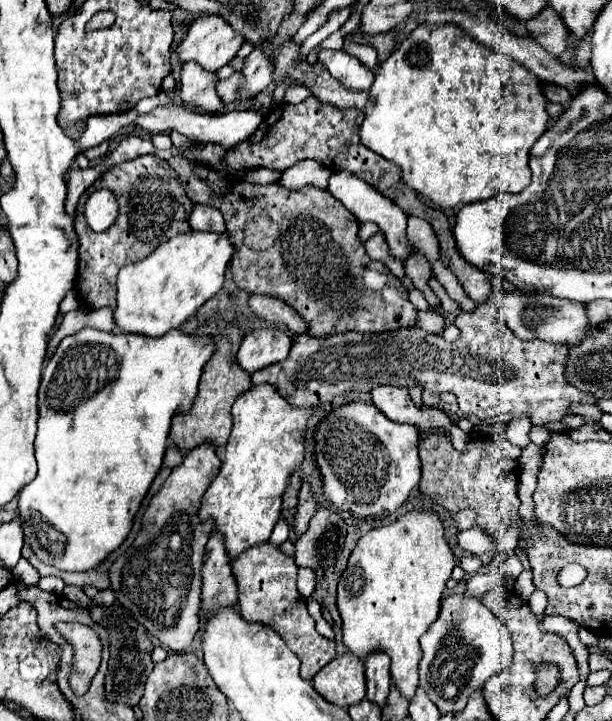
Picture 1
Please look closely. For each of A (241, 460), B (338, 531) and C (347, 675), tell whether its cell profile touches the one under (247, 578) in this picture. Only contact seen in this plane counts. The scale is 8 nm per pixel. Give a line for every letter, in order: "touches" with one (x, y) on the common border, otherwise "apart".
A: touches (249, 548)
B: touches (295, 562)
C: touches (323, 667)

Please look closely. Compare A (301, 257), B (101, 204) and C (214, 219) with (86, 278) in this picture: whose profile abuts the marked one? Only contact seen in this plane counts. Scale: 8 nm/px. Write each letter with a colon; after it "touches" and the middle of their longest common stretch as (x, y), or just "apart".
A: touches (180, 183)
B: touches (115, 219)
C: touches (189, 218)

